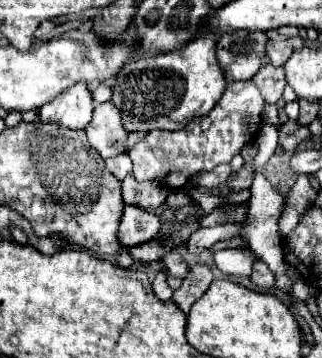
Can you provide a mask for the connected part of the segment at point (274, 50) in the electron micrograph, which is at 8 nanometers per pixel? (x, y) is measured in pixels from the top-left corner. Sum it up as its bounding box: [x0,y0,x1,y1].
[266,31,304,67]

